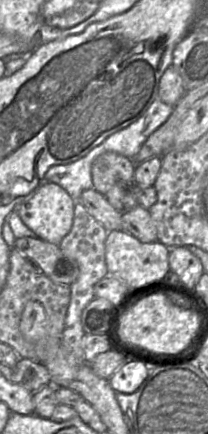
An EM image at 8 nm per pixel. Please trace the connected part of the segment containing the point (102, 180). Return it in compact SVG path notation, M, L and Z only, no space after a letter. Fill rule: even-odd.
M105 152L98 156L91 169L93 188L104 195L116 184L134 184L136 163L116 152Z

